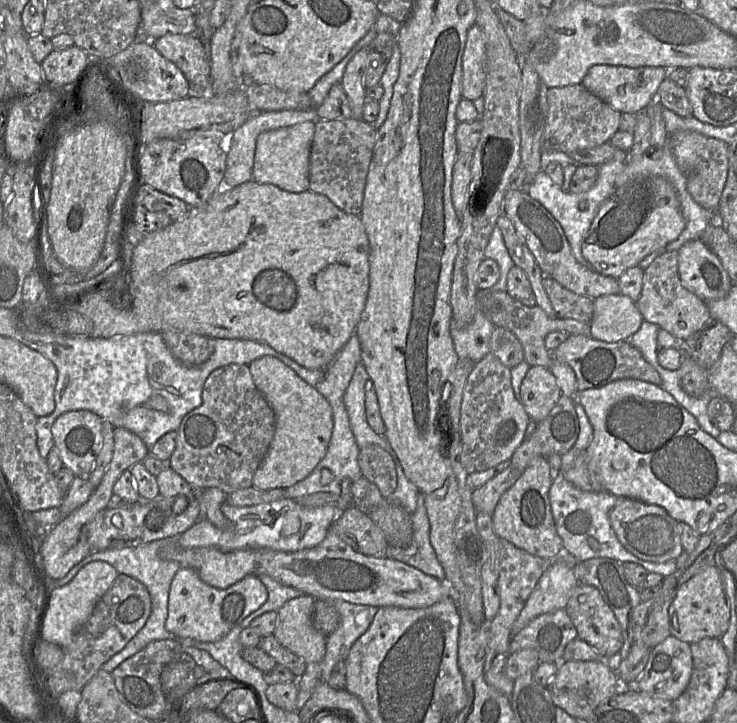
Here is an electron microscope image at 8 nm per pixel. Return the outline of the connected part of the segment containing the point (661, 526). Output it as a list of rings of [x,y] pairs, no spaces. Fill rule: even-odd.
[[[620,499],[610,511],[609,520],[618,540],[631,554],[654,563],[676,560],[684,551],[677,522],[661,506],[636,499]]]

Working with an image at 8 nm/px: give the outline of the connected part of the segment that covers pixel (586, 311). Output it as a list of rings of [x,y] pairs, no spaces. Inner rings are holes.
[[[543,278],[545,292],[558,317],[589,324],[593,317],[594,300],[571,292],[555,280]]]

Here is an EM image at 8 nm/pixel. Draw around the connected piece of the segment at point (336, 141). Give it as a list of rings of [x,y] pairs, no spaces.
[[[318,120],[310,152],[309,190],[326,196],[345,213],[359,216],[376,130],[363,120]]]

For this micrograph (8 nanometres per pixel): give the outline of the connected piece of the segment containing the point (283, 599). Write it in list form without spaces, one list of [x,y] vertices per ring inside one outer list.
[[[266,574],[256,575],[265,585],[268,598],[266,602],[257,610],[249,614],[240,624],[244,630],[249,627],[252,621],[269,611],[278,611],[288,600],[302,596],[304,593],[291,586],[284,585]]]

